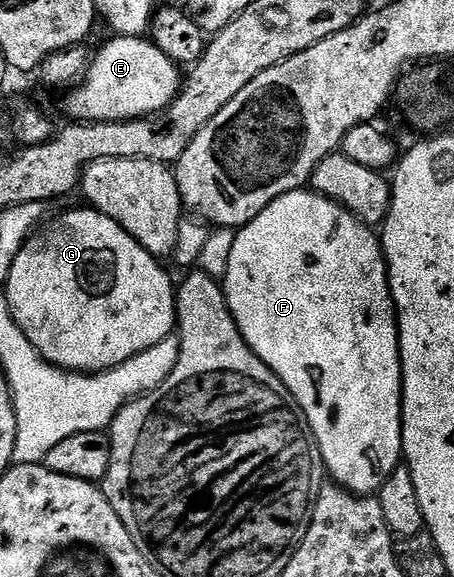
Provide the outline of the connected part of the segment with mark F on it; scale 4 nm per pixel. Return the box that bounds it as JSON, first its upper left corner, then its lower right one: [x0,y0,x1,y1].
[220,190,403,497]

